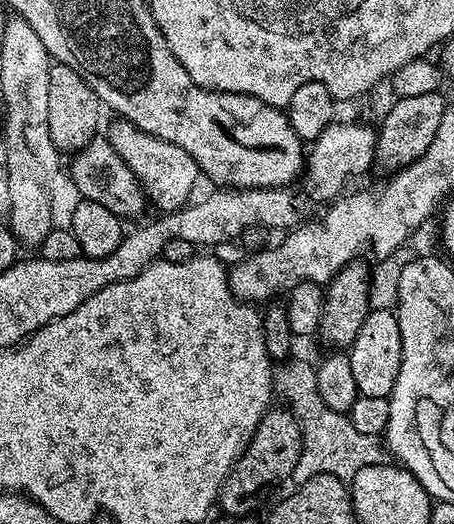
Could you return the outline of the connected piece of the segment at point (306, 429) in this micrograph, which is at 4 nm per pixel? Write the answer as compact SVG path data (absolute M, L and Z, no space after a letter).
M296 358L274 366L275 391L286 400L287 409L300 426L301 452L292 480L298 485L312 476L328 474L349 482L362 468L385 462L386 452L378 438L357 431L347 415L324 405L316 385L315 372L312 362L310 364Z

